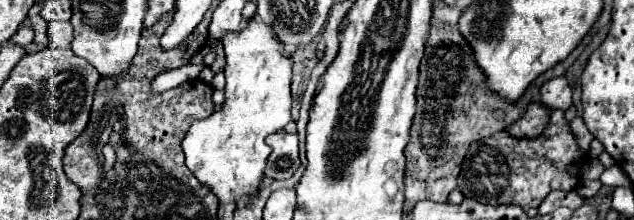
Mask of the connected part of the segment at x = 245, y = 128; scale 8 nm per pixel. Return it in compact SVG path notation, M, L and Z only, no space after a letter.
M247 20L243 30L225 34L225 102L209 118L197 120L185 140L185 164L205 186L215 190L223 204L241 202L257 194L265 160L271 154L265 138L285 128L291 120L291 56L285 56L283 42L277 40L269 24Z

